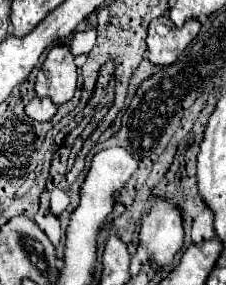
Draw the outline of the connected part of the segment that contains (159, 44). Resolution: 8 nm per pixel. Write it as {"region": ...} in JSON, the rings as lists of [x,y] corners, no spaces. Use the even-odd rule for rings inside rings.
{"region":[[[155,18],[149,24],[147,36],[147,52],[149,62],[155,66],[169,66],[177,60],[177,56],[189,46],[189,42],[199,34],[201,24],[191,18],[183,24],[183,28],[175,28],[175,24],[167,18]]]}

